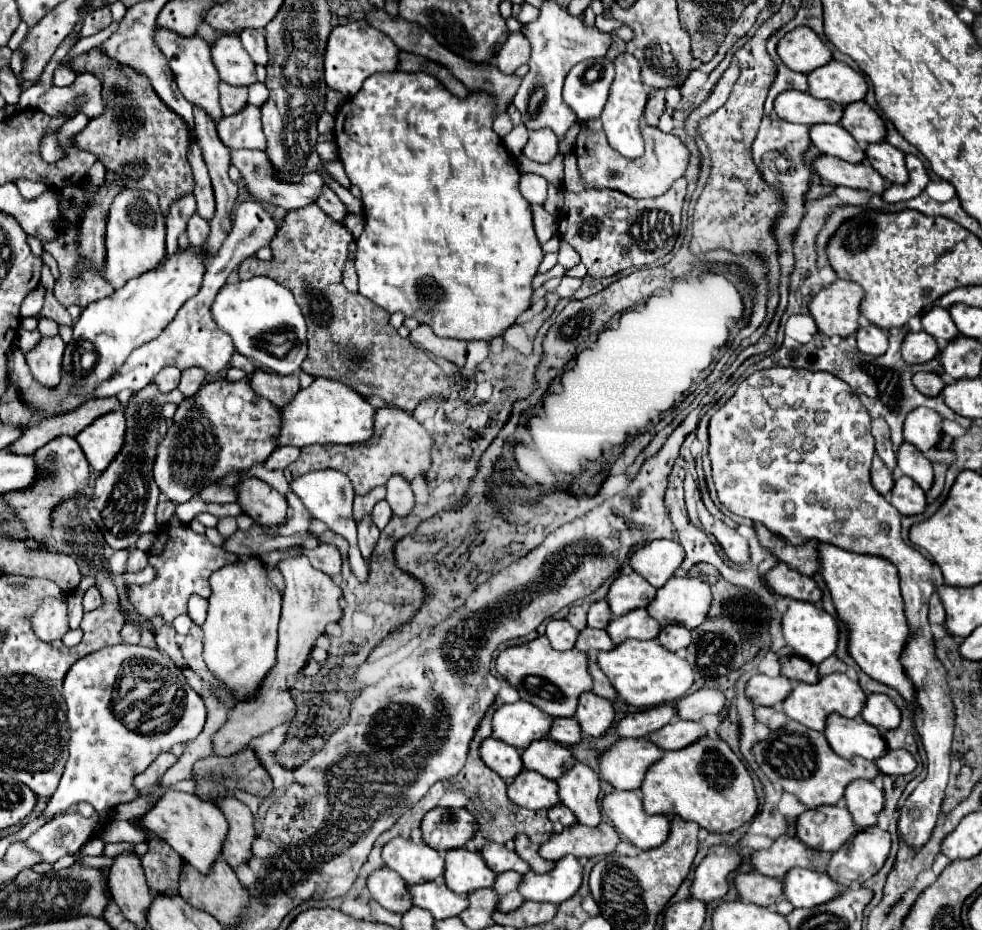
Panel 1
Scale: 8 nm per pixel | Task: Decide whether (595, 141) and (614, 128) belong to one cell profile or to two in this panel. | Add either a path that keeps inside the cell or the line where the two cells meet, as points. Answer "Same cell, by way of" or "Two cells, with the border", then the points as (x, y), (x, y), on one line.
Two cells, with the border (600, 118), (609, 144), (619, 154), (630, 159), (644, 156), (643, 124)

